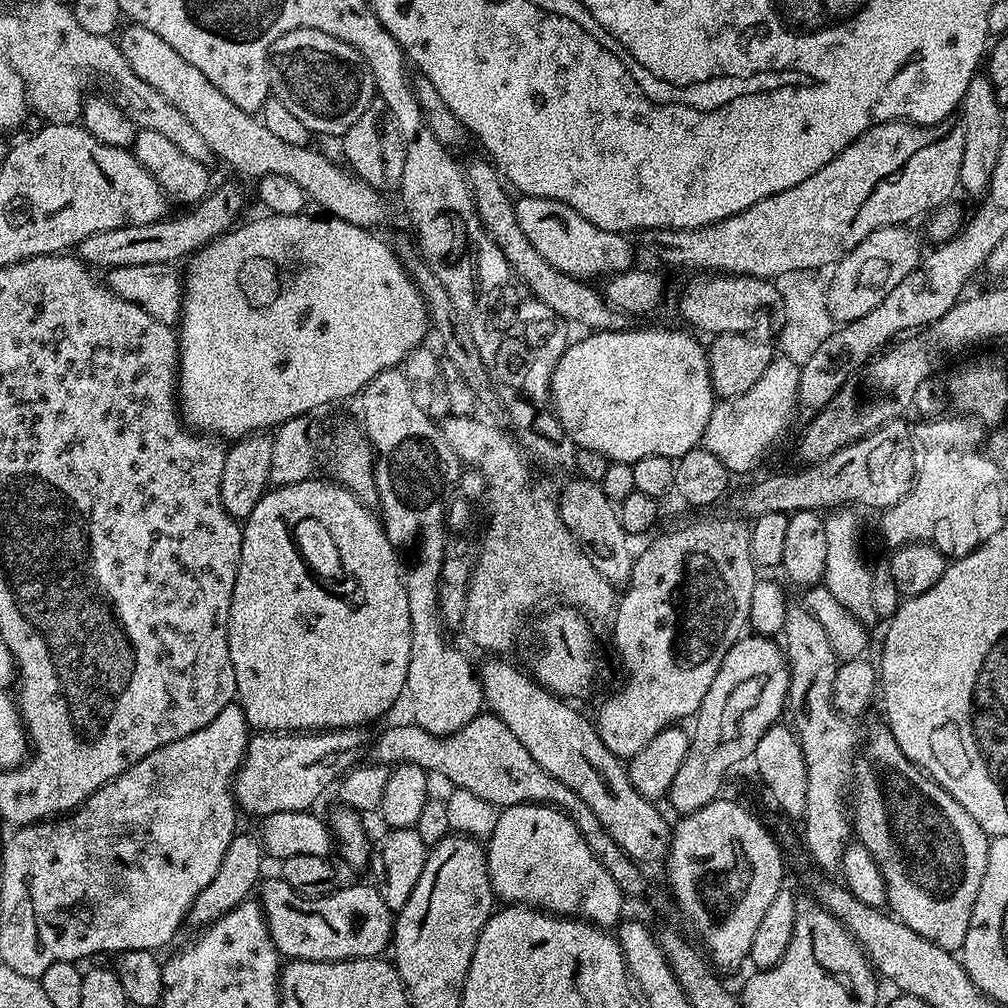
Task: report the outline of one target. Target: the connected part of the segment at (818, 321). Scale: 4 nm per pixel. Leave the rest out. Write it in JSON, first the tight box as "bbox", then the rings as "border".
{"bbox":[774,264,836,367],"border":[[[836,264],[823,265],[810,270],[791,271],[774,278],[776,289],[782,295],[784,324],[778,334],[781,353],[799,367],[810,360],[836,329],[835,321],[829,314],[828,294],[833,281]]]}

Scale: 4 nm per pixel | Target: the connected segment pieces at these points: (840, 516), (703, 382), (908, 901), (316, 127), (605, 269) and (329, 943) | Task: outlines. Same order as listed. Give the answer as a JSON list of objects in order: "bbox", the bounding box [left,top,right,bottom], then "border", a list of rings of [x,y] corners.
[{"bbox":[822,507,879,627],"border":[[[849,507],[835,509],[829,517],[825,519],[826,526],[826,571],[822,581],[823,587],[828,589],[834,598],[846,606],[848,610],[865,627],[873,627],[879,621],[873,601],[873,571],[860,556],[858,548],[858,520]]]},{"bbox":[552,328,714,464],"border":[[[640,328],[637,332],[625,330],[623,332],[592,332],[584,334],[580,341],[569,343],[568,348],[562,354],[558,366],[552,375],[552,407],[560,425],[566,430],[568,437],[576,443],[577,449],[589,448],[598,450],[609,462],[617,464],[635,464],[642,458],[651,456],[665,456],[675,461],[686,455],[691,448],[697,447],[703,438],[707,422],[710,421],[714,407],[714,393],[710,382],[710,370],[708,369],[708,353],[705,345],[695,340],[695,335],[687,336],[684,332],[675,332],[672,328]]]},{"bbox":[850,727,990,953],"border":[[[887,727],[872,728],[869,730],[868,736],[866,732],[866,747],[863,749],[862,759],[854,768],[854,803],[850,808],[850,819],[855,839],[862,846],[866,846],[866,850],[870,850],[874,862],[878,862],[878,870],[882,870],[882,878],[888,887],[887,907],[891,909],[896,919],[902,921],[906,926],[910,926],[910,930],[914,930],[914,934],[922,934],[922,938],[932,940],[947,952],[959,953],[966,942],[966,930],[970,930],[970,914],[974,910],[974,898],[978,898],[978,886],[982,886],[982,878],[986,874],[990,837],[982,830],[982,826],[978,826],[978,822],[974,822],[974,818],[970,818],[970,814],[966,814],[966,810],[962,810],[960,803],[941,784],[934,783],[928,777],[927,772],[924,772],[913,760],[906,758],[906,754],[902,754],[898,742],[894,742],[894,734],[889,732]]]},{"bbox":[268,28,374,138],"border":[[[295,28],[286,34],[282,34],[282,38],[278,38],[278,42],[272,44],[272,49],[268,51],[268,82],[270,85],[271,95],[276,96],[280,101],[289,108],[295,116],[300,119],[302,126],[306,126],[309,133],[320,136],[336,136],[335,138],[343,137],[346,130],[350,130],[350,126],[354,126],[354,122],[358,122],[359,116],[362,115],[362,110],[366,110],[366,106],[370,106],[370,102],[374,98],[374,85],[372,82],[372,71],[368,69],[360,52],[354,50],[346,42],[342,42],[338,38],[334,38],[330,34],[326,34],[322,30],[314,30],[313,28]]]},{"bbox":[515,195,633,282],"border":[[[526,195],[519,199],[515,201],[518,226],[522,226],[522,234],[530,238],[530,246],[534,246],[550,266],[585,282],[595,281],[595,276],[604,278],[609,274],[627,272],[633,267],[632,244],[627,235],[602,230],[557,200]]]},{"bbox":[258,880,394,960],"border":[[[266,880],[259,885],[258,903],[268,918],[270,938],[281,957],[297,960],[366,960],[379,957],[383,953],[380,951],[389,947],[394,931],[394,913],[388,909],[386,902],[382,902],[379,887],[352,884],[349,888],[337,887],[329,896],[305,898],[299,896],[284,880]]]}]

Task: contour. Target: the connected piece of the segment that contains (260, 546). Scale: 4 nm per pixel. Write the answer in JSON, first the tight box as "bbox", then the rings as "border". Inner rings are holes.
{"bbox":[228,478,410,732],"border":[[[313,478],[303,480],[294,486],[273,487],[254,506],[254,510],[243,521],[242,554],[238,574],[234,582],[234,594],[230,602],[228,619],[228,645],[230,662],[234,662],[236,679],[236,700],[246,714],[249,729],[261,732],[319,732],[333,728],[360,728],[371,720],[379,718],[392,708],[399,696],[403,697],[408,682],[410,666],[410,606],[406,598],[402,568],[396,561],[393,541],[384,532],[384,525],[369,505],[362,503],[350,489],[342,487],[331,479]]]}

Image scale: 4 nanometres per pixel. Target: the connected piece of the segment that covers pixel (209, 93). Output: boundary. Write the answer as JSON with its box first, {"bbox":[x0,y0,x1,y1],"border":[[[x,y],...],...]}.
{"bbox":[118,23,388,230],"border":[[[129,23],[127,27],[124,33],[123,31],[119,33],[118,43],[126,62],[130,62],[130,70],[134,70],[134,74],[138,74],[142,82],[150,82],[150,86],[154,86],[154,90],[158,90],[162,98],[174,102],[174,106],[178,106],[178,110],[186,114],[187,120],[198,129],[198,134],[206,138],[206,146],[210,146],[212,155],[217,161],[225,160],[234,171],[241,172],[244,176],[252,176],[251,178],[259,178],[266,174],[282,174],[282,178],[290,178],[290,182],[298,182],[298,186],[311,203],[313,200],[318,207],[325,208],[320,210],[327,213],[329,217],[342,222],[350,222],[354,226],[369,230],[379,229],[379,224],[387,222],[388,204],[384,201],[387,199],[382,193],[359,180],[357,176],[353,176],[347,167],[339,163],[331,164],[322,153],[315,152],[312,146],[308,144],[290,146],[290,142],[281,142],[271,130],[266,130],[259,115],[234,106],[234,102],[230,102],[230,98],[226,98],[226,94],[222,94],[222,90],[218,90],[218,86],[214,86],[214,82],[210,82],[210,78],[206,78],[202,70],[190,66],[190,62],[186,62],[186,58],[182,58],[182,54],[178,54],[178,50],[174,50],[170,42],[158,38],[154,30],[146,30],[146,26],[133,23]]]}

